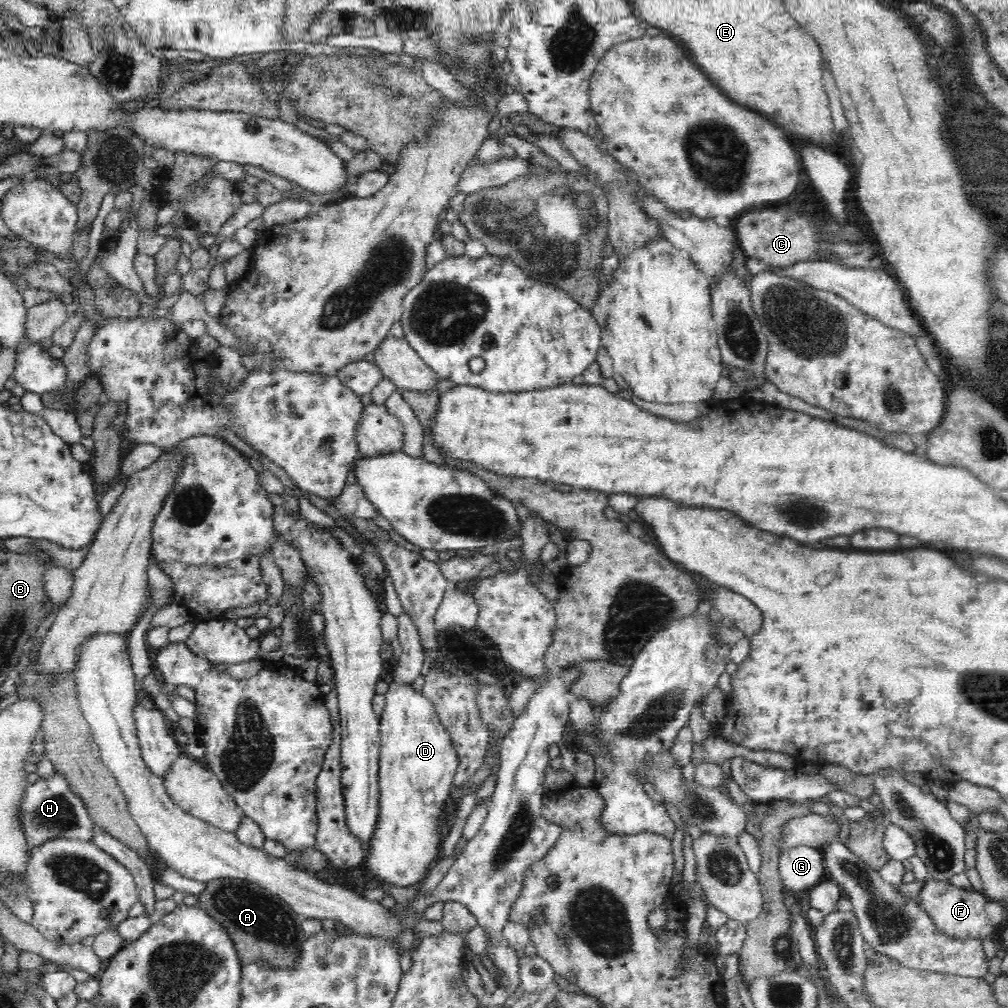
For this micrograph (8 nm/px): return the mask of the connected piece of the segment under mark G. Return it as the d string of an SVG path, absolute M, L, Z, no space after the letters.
M802 843L783 849L778 870L788 891L811 889L827 878L824 858L817 847Z

